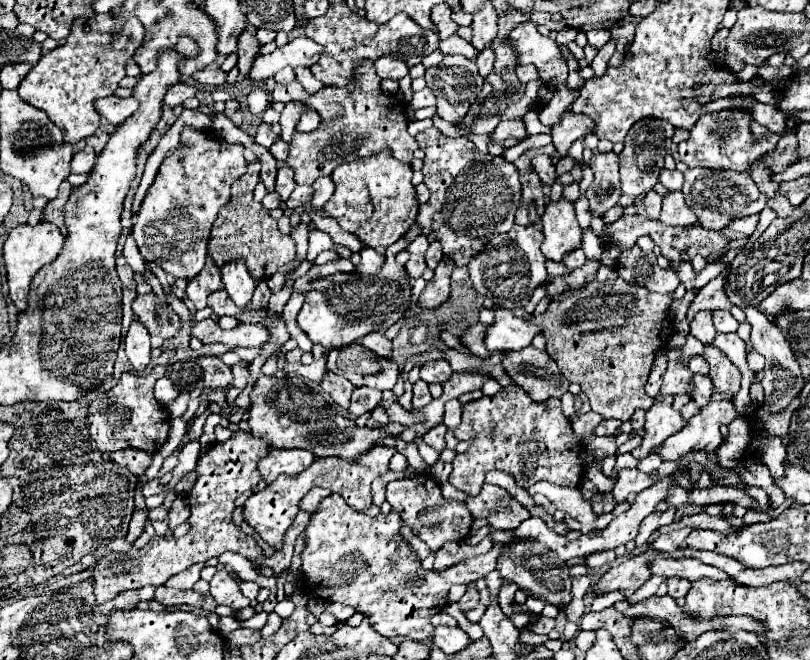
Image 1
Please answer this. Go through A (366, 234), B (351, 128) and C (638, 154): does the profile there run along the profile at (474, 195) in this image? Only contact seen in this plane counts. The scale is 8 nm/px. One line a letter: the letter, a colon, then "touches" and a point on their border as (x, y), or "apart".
A: touches (417, 214)
B: touches (416, 141)
C: apart

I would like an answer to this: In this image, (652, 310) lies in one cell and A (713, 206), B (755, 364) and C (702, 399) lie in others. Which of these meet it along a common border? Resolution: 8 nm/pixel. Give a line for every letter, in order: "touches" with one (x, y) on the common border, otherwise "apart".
A: apart
B: apart
C: apart

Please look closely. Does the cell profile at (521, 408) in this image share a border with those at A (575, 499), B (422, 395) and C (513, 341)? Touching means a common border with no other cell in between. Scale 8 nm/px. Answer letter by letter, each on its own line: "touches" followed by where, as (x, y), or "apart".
A: touches (552, 483)
B: apart
C: apart

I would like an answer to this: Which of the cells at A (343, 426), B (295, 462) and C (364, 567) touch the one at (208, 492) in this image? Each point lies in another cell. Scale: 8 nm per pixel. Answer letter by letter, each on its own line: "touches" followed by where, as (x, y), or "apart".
A: touches (260, 438)
B: touches (258, 461)
C: apart

